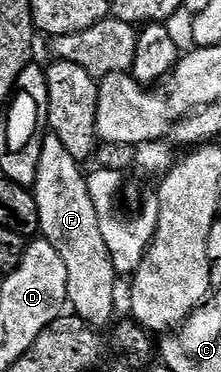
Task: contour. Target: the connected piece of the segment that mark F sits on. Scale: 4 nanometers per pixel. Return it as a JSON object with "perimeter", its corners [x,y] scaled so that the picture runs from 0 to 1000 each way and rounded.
{"perimeter":[[[235,358],[208,360],[186,384],[176,452],[145,516],[163,530],[163,559],[176,562],[181,629],[231,659],[249,659],[249,680],[285,691],[285,712],[303,712],[308,823],[339,844],[439,884],[511,858],[511,823],[529,815],[529,758],[538,742],[502,702],[502,680],[484,680],[484,648],[466,648],[466,624],[448,613],[439,570],[412,527],[403,527],[389,468],[367,465],[362,435],[290,398],[281,379]]]}

